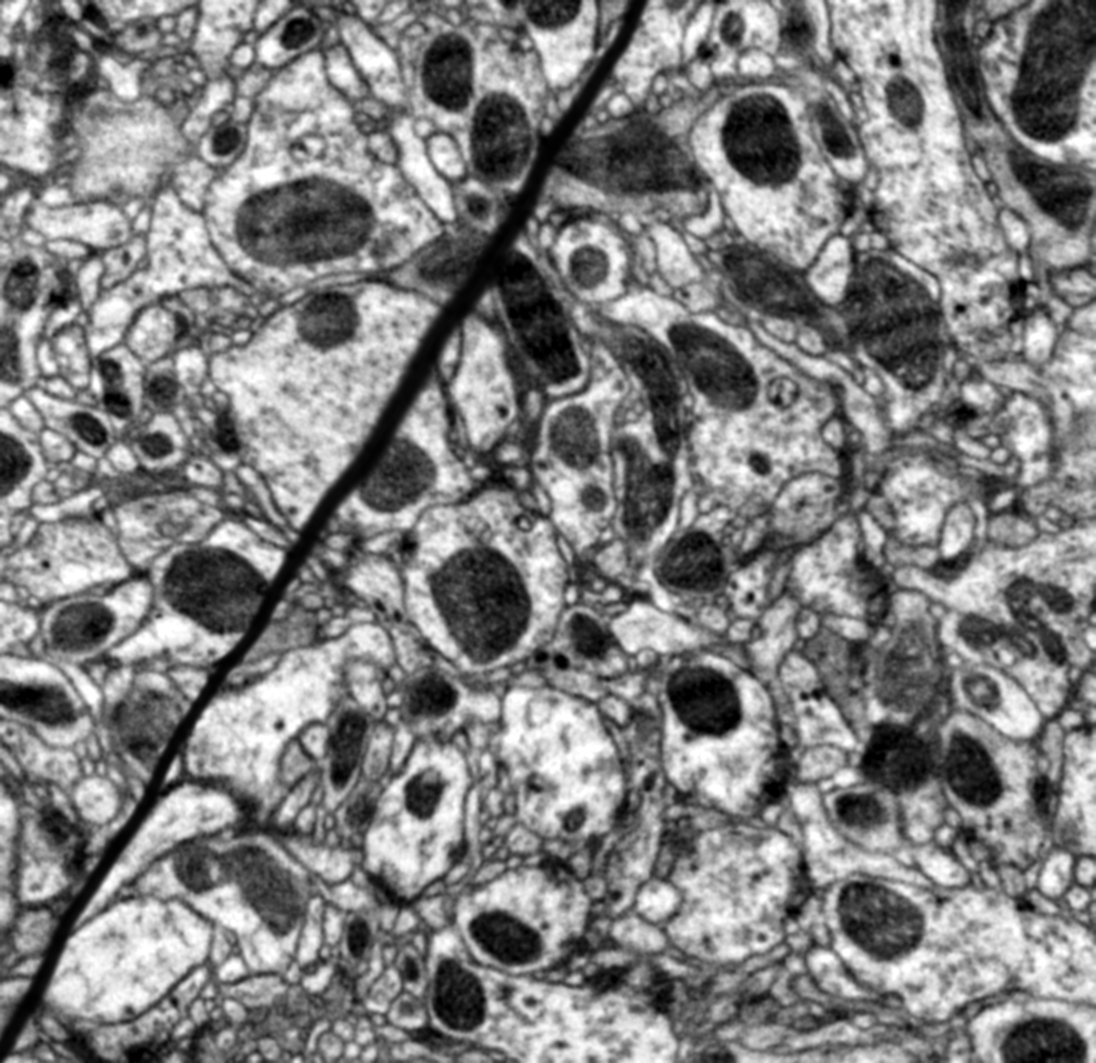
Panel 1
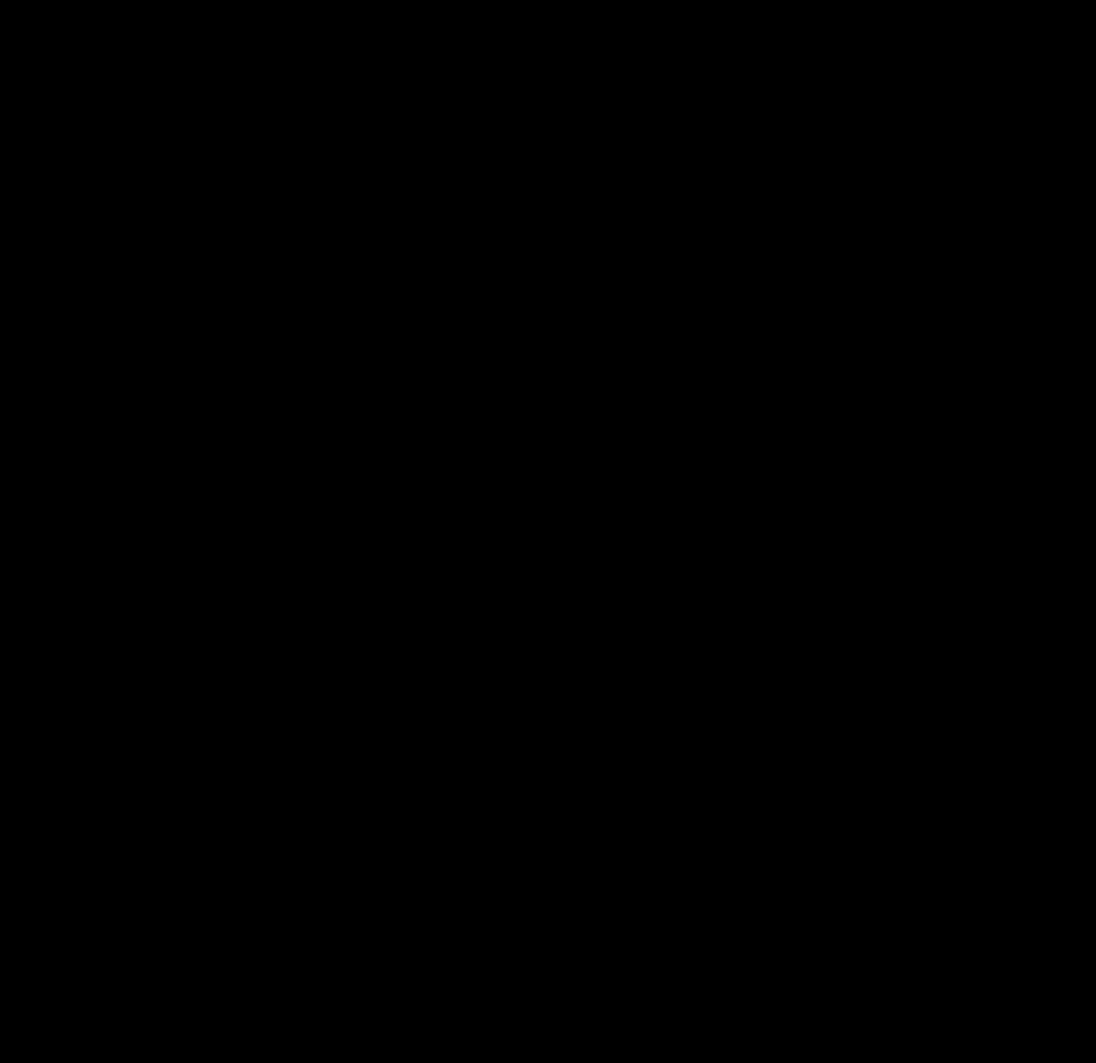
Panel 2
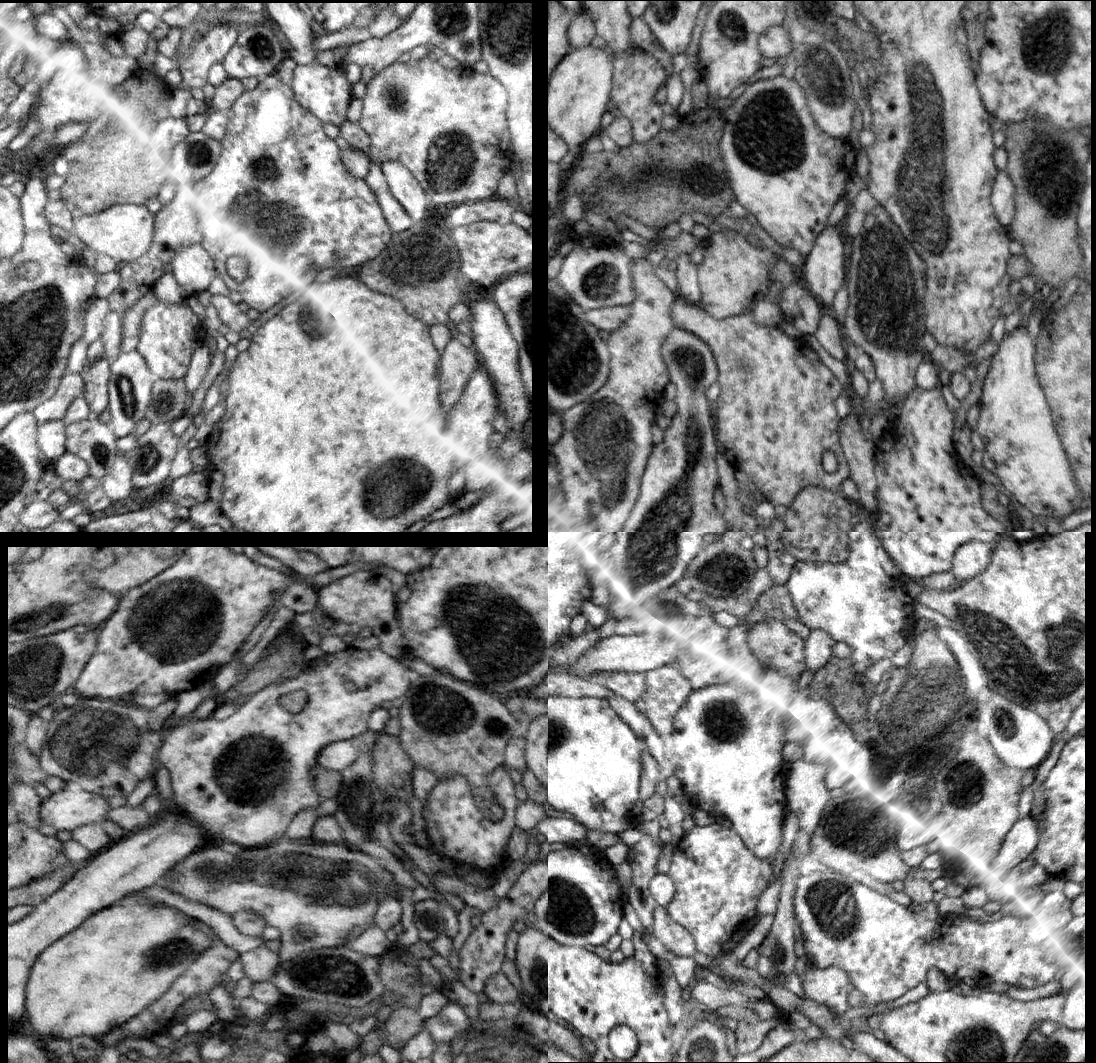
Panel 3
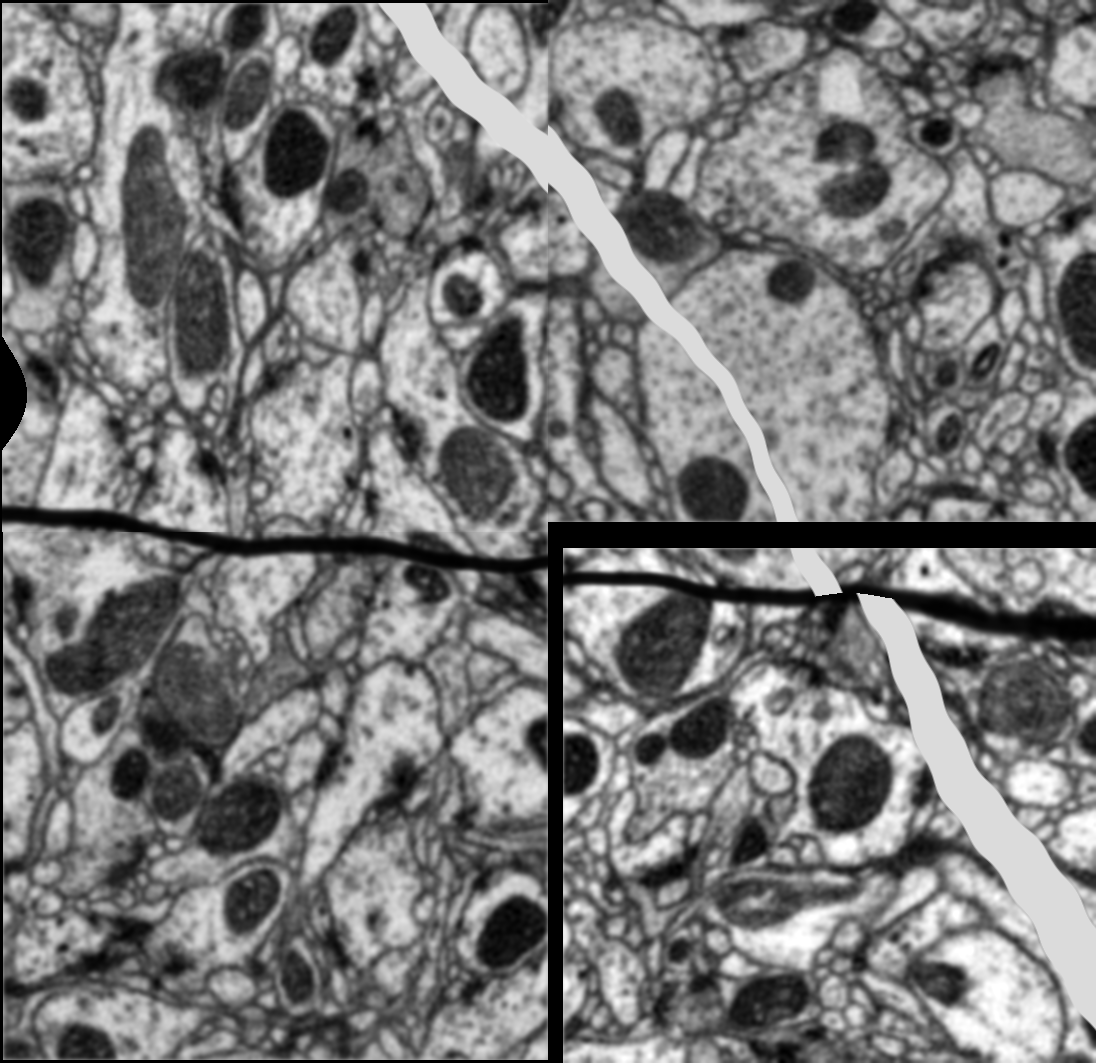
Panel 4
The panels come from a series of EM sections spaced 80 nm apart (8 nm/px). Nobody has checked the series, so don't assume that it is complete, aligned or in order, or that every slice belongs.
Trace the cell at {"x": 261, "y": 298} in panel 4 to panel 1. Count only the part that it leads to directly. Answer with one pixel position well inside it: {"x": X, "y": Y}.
{"x": 828, "y": 280}

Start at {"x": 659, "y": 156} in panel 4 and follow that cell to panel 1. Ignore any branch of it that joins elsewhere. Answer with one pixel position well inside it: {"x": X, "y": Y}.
{"x": 447, "y": 155}

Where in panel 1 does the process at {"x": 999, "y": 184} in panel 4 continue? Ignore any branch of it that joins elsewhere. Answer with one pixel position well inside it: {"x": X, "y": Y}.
{"x": 101, "y": 226}

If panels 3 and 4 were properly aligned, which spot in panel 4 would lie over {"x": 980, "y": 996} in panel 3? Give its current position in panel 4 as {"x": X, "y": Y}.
{"x": 81, "y": 990}

